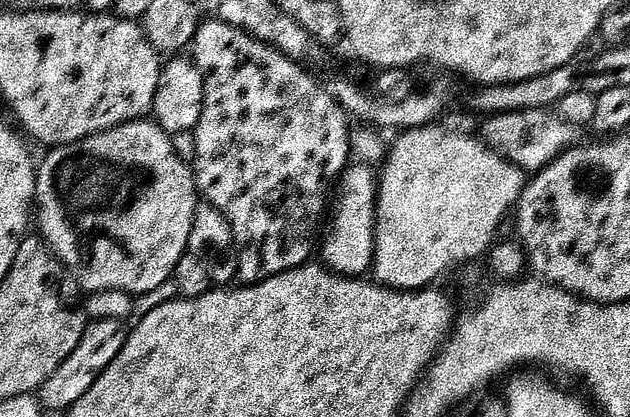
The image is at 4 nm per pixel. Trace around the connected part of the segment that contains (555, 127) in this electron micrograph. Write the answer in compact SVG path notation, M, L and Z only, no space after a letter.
M531 108L519 112L495 114L486 117L482 122L485 123L479 131L481 141L492 148L500 158L507 159L529 176L538 174L547 164L555 161L563 151L569 150L582 141L582 127L567 124L567 120L563 120L552 109Z

